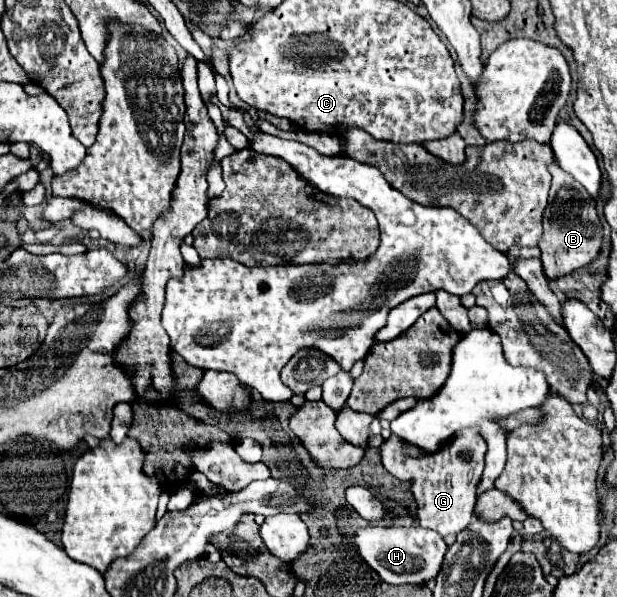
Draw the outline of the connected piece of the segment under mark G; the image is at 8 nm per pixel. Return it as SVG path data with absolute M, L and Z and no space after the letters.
M476 427L460 429L452 437L454 439L448 441L440 451L426 453L422 457L408 457L404 453L406 441L394 433L380 447L384 469L396 479L412 483L412 495L418 505L416 515L420 527L432 529L442 537L458 535L472 521L476 505L476 487L484 471L486 455L486 441L482 439L480 431L476 431Z

